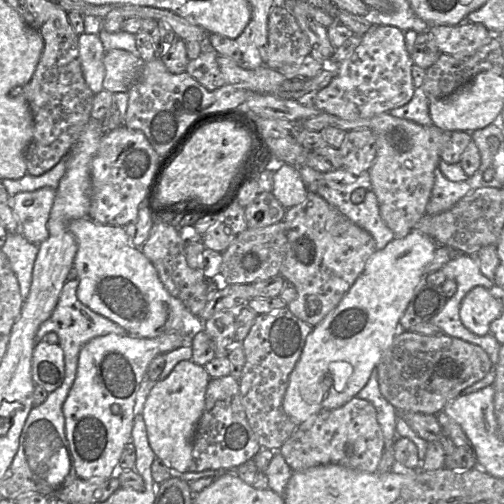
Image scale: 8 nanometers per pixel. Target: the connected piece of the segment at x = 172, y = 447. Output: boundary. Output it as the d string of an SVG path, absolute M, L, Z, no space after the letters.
M192 360L179 362L163 380L153 383L143 409L149 444L155 455L175 473L189 471L197 424L205 409L205 395L211 377L204 366Z

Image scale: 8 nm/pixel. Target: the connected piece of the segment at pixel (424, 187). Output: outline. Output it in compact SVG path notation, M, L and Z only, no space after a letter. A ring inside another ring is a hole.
M381 113L370 118L358 120L345 120L336 117L334 126L347 131L355 129L369 129L377 138L377 153L370 173L372 191L379 203L379 209L385 224L393 231L395 238L404 238L413 229L416 223L426 214L435 181L435 169L441 160L440 153L448 142L453 131L444 131L432 126L422 126L410 120L398 118L390 113Z

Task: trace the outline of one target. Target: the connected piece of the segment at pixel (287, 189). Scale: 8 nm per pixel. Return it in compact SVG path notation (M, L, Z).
M283 164L274 173L272 193L285 209L302 203L308 190L301 178L299 167Z

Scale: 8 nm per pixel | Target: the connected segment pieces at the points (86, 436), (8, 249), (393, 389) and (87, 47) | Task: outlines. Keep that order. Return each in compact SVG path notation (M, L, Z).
M181 332L167 333L155 338L106 334L91 339L81 348L76 377L62 406L65 434L78 478L85 481L104 481L118 471L122 452L132 438L136 395L140 384L146 379L150 362L159 354L165 355L176 348L190 346L191 341L191 337Z
M7 233L6 241L1 250L6 255L20 288L20 294L25 300L29 294L33 266L38 254L38 245L27 241L18 233Z
M400 327L391 346L376 366L376 370L382 395L399 412L420 412L438 415L464 389L482 380L490 371L491 366L492 363L488 354L475 344L448 336L445 333L428 336L412 331L403 331Z
M81 33L78 36L78 49L82 73L86 84L94 94L103 90L105 67L104 47L98 34Z

